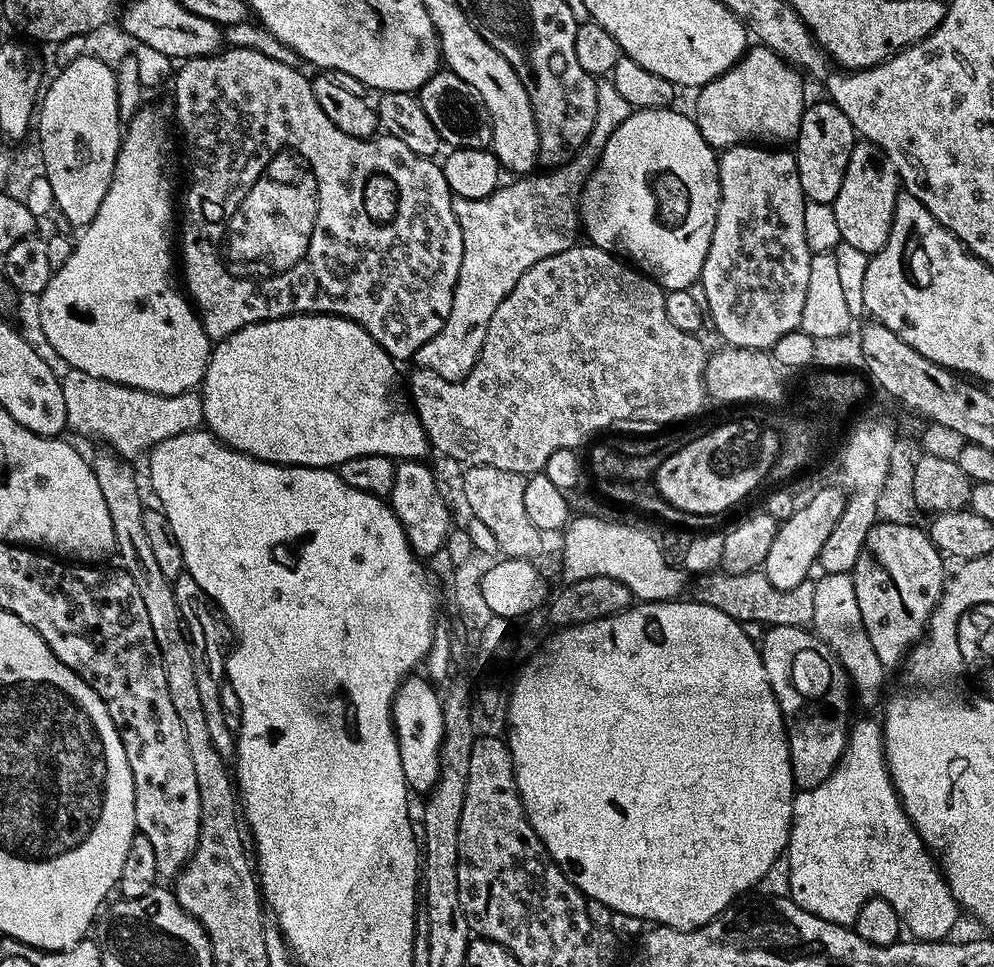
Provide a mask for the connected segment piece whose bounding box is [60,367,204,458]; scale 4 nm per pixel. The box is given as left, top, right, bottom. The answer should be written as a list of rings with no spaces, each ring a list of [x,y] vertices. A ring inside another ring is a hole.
[[[69,367],[60,385],[66,401],[68,428],[80,436],[101,436],[118,456],[143,457],[155,444],[204,424],[204,401],[195,391],[167,396],[94,378],[82,370]]]

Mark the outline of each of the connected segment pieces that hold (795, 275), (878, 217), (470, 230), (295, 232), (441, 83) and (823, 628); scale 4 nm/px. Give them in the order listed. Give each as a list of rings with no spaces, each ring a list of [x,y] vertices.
[[[736,144],[732,148],[725,148],[718,156],[718,178],[720,179],[720,205],[716,215],[714,234],[710,238],[710,250],[706,254],[706,262],[700,271],[699,287],[704,287],[702,300],[706,305],[706,316],[716,327],[725,345],[734,348],[755,348],[757,350],[772,350],[783,335],[797,331],[802,318],[802,306],[806,306],[806,286],[810,283],[810,262],[814,255],[806,246],[806,225],[802,218],[806,199],[799,178],[795,155],[791,151],[775,152],[772,146],[757,146],[751,144]]]
[[[868,141],[857,143],[850,152],[842,186],[832,203],[841,241],[865,256],[880,252],[889,238],[899,191],[899,176],[888,156]]]
[[[592,133],[588,143],[575,153],[575,156],[559,170],[552,170],[549,176],[528,174],[516,178],[513,184],[501,183],[495,192],[477,200],[453,195],[452,209],[462,230],[462,270],[458,270],[458,282],[454,286],[454,302],[450,306],[450,318],[446,318],[446,326],[426,342],[426,346],[418,349],[414,357],[415,367],[425,368],[447,380],[463,380],[470,374],[476,364],[478,354],[482,350],[482,342],[486,342],[486,326],[490,326],[490,318],[494,310],[508,297],[510,290],[534,266],[534,262],[542,262],[550,254],[558,254],[571,248],[578,240],[580,222],[580,197],[591,176],[594,164],[590,160],[593,149],[601,151],[608,141],[607,133]]]
[[[288,144],[280,154],[276,148],[230,214],[216,220],[220,236],[214,246],[222,274],[226,272],[232,280],[252,282],[254,274],[290,266],[308,246],[314,212],[318,210],[322,210],[322,180],[316,164],[296,144]]]
[[[438,70],[418,89],[418,99],[426,117],[434,124],[441,141],[449,149],[492,147],[492,123],[490,114],[482,102],[482,98],[458,74],[447,70]]]
[[[822,574],[814,588],[814,618],[811,627],[824,644],[836,655],[836,659],[852,683],[854,700],[864,708],[872,708],[879,700],[884,686],[886,670],[874,652],[866,626],[862,623],[858,600],[854,595],[854,584],[850,574]]]

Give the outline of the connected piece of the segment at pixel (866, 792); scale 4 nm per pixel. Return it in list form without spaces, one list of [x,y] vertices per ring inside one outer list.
[[[879,719],[876,720],[860,720],[851,725],[848,730],[848,744],[844,748],[842,758],[838,762],[838,766],[830,774],[830,778],[826,778],[826,782],[822,782],[822,786],[814,786],[805,792],[797,791],[796,797],[792,799],[792,829],[788,831],[788,846],[786,849],[786,861],[788,860],[788,892],[787,895],[798,906],[802,906],[806,910],[810,910],[810,914],[814,914],[823,920],[829,920],[835,924],[845,926],[855,925],[858,914],[862,910],[862,906],[866,901],[872,900],[876,896],[881,896],[886,902],[890,902],[890,906],[894,906],[894,910],[898,910],[901,925],[905,929],[908,928],[913,937],[917,941],[922,940],[946,940],[953,935],[952,931],[956,928],[956,923],[962,917],[962,909],[957,904],[954,894],[950,890],[948,883],[944,881],[944,873],[940,871],[940,865],[935,856],[929,852],[926,845],[922,842],[922,838],[918,834],[918,830],[912,825],[912,819],[905,814],[903,806],[900,804],[900,796],[896,793],[896,787],[892,781],[892,775],[888,769],[888,763],[884,757],[884,726]]]

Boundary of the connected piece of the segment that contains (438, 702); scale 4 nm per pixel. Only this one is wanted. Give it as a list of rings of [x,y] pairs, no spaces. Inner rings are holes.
[[[419,675],[408,676],[396,691],[395,698],[392,699],[392,725],[398,742],[398,758],[402,758],[402,774],[409,789],[413,793],[427,794],[435,787],[440,774],[440,747],[444,737],[444,701],[440,694],[436,694],[437,687],[427,677]]]

